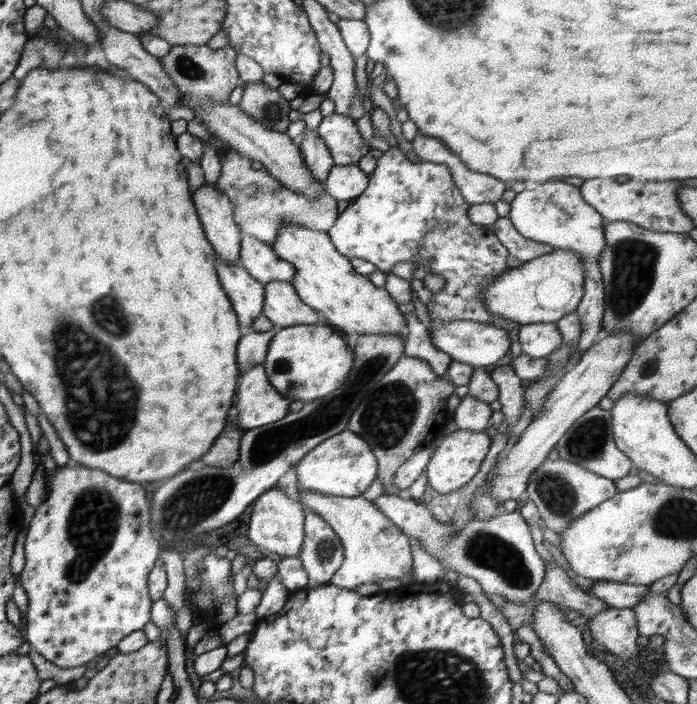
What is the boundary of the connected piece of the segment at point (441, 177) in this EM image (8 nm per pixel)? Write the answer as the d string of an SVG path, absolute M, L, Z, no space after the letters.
M390 147L377 160L376 168L371 173L364 192L342 206L336 222L328 229L328 236L336 250L349 259L368 260L387 274L398 262L410 262L416 269L428 264L429 274L440 274L446 280L444 287L426 303L426 312L431 322L440 324L446 320L472 320L507 331L520 327L520 323L500 315L492 315L486 309L480 292L498 276L508 272L509 252L492 229L476 225L470 220L468 208L471 205L460 195L448 166L422 160L420 163L413 163L398 147Z

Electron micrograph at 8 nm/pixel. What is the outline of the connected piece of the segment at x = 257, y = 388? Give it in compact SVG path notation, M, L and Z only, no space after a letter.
M263 363L238 376L237 386L234 406L237 408L237 424L242 429L263 427L290 413L291 402L270 384Z

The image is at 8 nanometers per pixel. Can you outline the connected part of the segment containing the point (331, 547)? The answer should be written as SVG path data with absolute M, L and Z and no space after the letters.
M304 509L305 526L303 548L299 558L308 575L307 587L322 587L332 580L340 568L344 550L334 529L320 515Z

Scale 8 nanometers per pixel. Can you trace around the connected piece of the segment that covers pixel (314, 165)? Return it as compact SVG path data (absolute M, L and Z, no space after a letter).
M308 127L304 130L304 140L299 146L306 168L310 170L314 180L323 185L330 174L330 168L335 165L328 146L318 137L316 130Z

